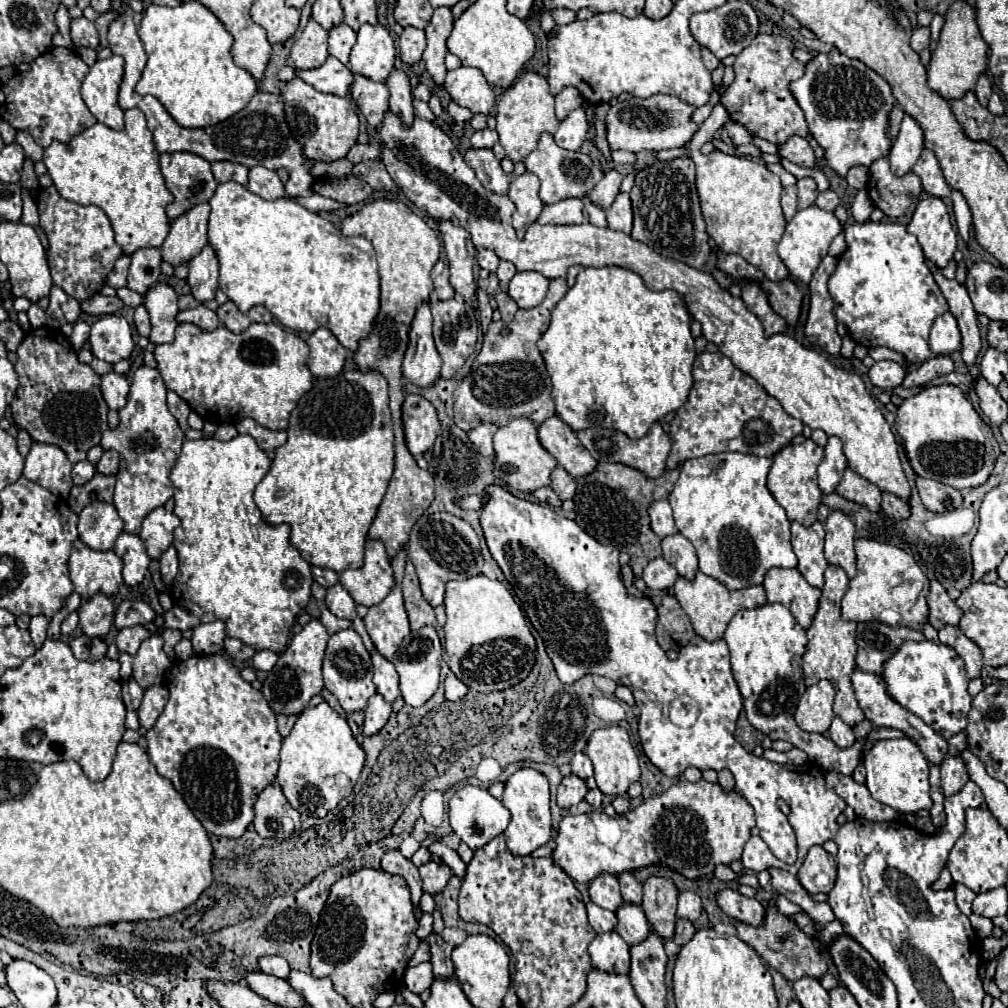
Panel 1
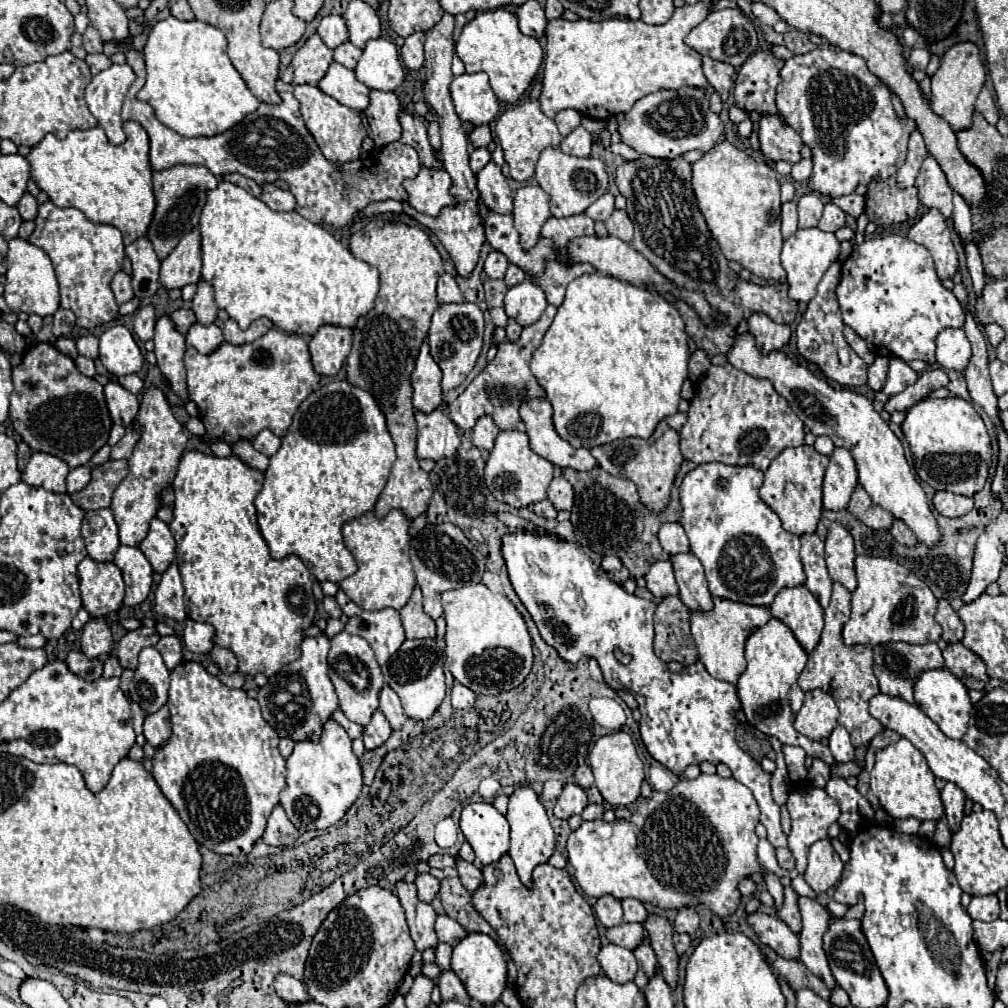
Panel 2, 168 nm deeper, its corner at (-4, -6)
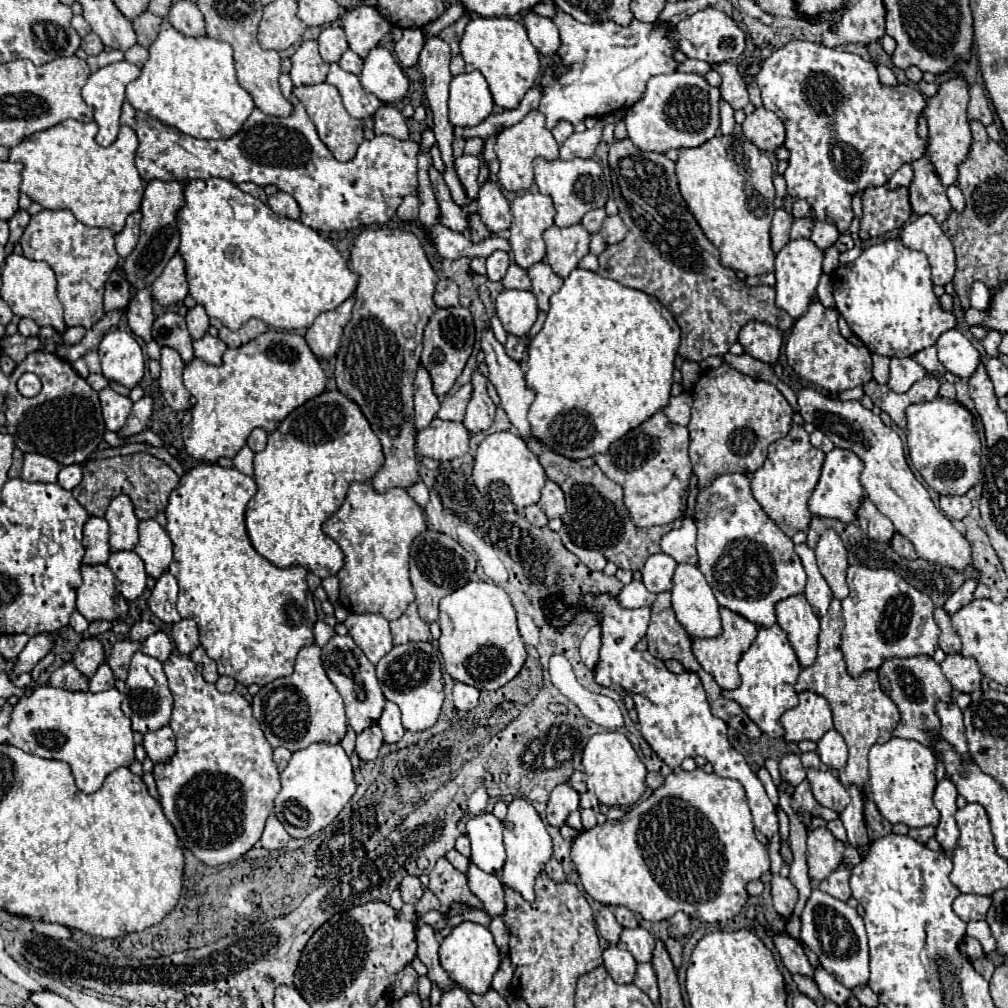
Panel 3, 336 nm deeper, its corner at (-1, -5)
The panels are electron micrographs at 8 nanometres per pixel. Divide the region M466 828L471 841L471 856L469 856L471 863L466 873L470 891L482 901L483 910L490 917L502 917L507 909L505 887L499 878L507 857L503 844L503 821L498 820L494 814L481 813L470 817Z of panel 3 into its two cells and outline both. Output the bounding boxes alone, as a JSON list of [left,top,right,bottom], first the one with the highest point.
[[466,813,507,875],[466,863,507,917]]

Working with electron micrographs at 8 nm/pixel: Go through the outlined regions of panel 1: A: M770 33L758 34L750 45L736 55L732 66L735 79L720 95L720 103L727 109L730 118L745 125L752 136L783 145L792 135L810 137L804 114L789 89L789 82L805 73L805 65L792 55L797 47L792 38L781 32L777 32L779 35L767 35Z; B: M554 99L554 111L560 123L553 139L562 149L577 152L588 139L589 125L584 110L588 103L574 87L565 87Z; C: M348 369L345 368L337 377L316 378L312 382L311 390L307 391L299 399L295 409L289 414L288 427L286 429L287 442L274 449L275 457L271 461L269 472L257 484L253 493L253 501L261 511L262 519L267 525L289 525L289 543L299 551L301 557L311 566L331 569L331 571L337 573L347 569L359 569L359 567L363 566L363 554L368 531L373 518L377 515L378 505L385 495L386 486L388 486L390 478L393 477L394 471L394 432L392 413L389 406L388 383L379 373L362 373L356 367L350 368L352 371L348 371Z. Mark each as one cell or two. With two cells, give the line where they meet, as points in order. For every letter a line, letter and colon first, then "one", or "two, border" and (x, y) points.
A: one
B: two, border (584, 103), (575, 108), (563, 120), (559, 121)
C: one

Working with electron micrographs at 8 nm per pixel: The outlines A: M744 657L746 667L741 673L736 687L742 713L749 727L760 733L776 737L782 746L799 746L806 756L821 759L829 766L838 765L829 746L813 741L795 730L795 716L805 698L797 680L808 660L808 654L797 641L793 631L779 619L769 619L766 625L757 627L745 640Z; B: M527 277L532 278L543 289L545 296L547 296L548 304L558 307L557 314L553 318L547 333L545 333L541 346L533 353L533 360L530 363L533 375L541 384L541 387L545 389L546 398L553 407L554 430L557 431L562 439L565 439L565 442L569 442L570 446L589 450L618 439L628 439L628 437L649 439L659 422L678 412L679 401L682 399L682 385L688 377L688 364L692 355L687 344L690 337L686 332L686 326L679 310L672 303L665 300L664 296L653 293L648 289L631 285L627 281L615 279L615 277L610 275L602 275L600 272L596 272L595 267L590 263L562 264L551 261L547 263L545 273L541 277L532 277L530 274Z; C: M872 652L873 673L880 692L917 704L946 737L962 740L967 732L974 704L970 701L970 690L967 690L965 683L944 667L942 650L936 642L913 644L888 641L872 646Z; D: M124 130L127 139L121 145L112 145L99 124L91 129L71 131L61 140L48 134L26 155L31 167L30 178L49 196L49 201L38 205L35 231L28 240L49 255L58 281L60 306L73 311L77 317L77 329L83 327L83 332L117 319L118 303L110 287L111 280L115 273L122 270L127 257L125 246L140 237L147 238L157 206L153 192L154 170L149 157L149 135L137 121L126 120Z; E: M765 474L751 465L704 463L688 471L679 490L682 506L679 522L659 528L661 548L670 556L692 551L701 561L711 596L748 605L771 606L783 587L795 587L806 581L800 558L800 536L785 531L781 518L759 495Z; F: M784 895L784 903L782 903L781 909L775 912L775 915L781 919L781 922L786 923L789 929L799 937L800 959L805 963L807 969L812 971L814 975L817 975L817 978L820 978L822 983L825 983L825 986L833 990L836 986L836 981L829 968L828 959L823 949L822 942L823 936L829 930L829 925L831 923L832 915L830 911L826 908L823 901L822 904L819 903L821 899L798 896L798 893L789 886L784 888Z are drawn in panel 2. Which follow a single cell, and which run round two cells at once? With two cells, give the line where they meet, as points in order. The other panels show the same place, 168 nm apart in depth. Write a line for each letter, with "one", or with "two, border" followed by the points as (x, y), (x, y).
A: one
B: two, border (595, 272), (585, 272), (573, 279), (567, 285), (559, 307)
C: two, border (943, 667), (927, 668), (912, 681), (913, 698), (916, 703)
D: two, border (49, 200), (58, 206), (78, 208), (94, 222), (114, 226), (121, 233), (124, 246)
E: two, border (679, 522), (687, 537), (690, 549)
F: two, border (798, 896), (797, 906), (801, 917), (801, 930), (797, 935)

